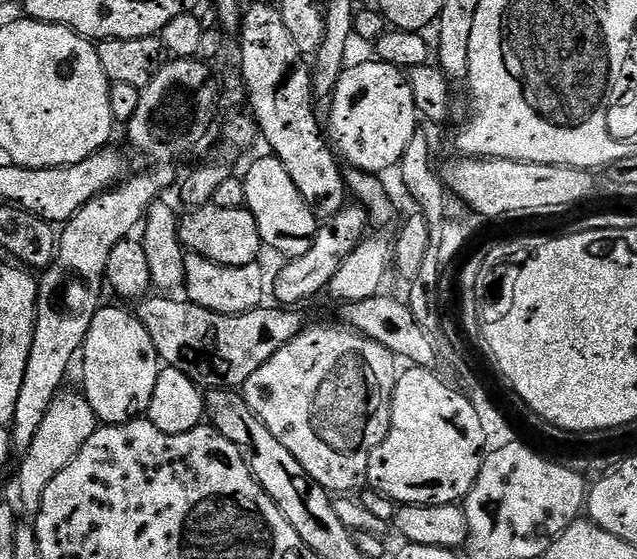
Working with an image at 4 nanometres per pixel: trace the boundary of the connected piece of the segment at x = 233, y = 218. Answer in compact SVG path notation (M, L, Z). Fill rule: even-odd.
M213 204L191 209L181 215L178 235L183 247L191 254L203 254L221 266L247 266L261 259L264 253L258 222L245 208L220 208Z

